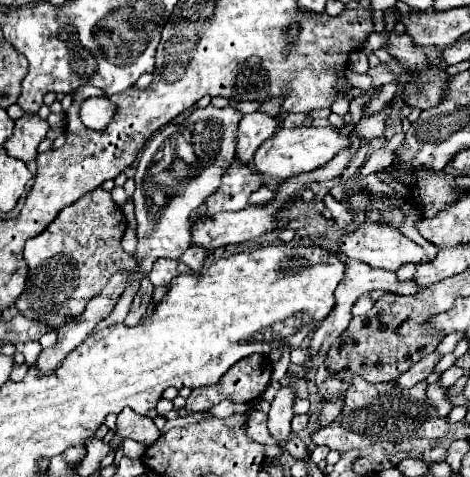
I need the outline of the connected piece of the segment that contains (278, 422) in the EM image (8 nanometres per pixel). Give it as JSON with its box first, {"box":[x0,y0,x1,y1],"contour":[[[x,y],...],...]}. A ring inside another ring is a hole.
{"box":[269,387,295,439],"contour":[[[281,387],[275,399],[271,401],[271,411],[269,411],[269,431],[273,437],[289,439],[293,403],[295,403],[295,391],[291,387]]]}

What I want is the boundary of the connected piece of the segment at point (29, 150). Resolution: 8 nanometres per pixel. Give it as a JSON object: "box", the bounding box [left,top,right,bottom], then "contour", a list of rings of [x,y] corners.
{"box":[5,113,49,163],"contour":[[[25,113],[19,121],[15,121],[15,131],[11,139],[5,143],[5,151],[11,157],[29,163],[37,157],[37,147],[45,139],[47,131],[49,131],[47,121],[39,119],[39,115]]]}

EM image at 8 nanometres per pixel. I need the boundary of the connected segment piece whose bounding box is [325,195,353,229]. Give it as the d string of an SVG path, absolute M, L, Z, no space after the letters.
M327 195L327 197L325 197L325 205L327 205L327 209L331 209L333 219L335 219L335 223L337 223L341 229L347 229L347 227L353 223L353 215L351 215L351 211L347 209L345 201L335 201L331 195Z

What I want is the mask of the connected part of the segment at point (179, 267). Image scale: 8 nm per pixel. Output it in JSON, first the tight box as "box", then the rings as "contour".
{"box":[149,259,191,287],"contour":[[[159,259],[155,261],[151,273],[149,273],[149,279],[153,285],[163,285],[163,287],[169,287],[169,283],[181,275],[181,273],[187,273],[191,269],[187,269],[187,265],[183,265],[181,261],[173,261],[173,259]]]}

